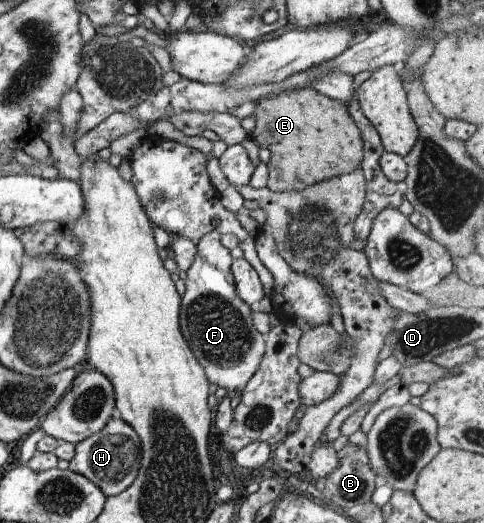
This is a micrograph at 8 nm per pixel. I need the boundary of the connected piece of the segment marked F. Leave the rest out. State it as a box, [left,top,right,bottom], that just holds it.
[180,231,266,397]

